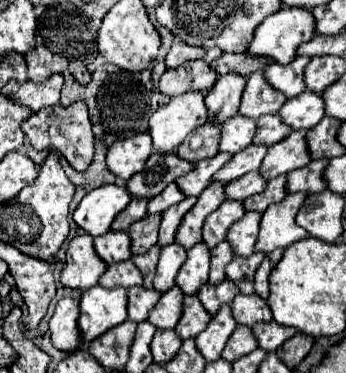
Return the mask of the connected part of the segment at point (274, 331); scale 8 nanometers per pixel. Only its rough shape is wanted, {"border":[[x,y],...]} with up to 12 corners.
{"border":[[275,321],[257,323],[253,333],[261,349],[275,351],[297,331]]}

